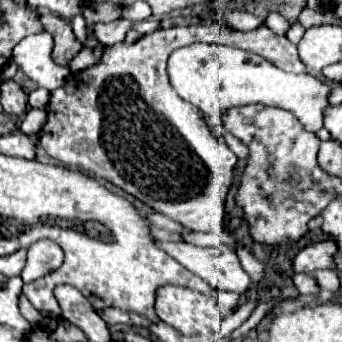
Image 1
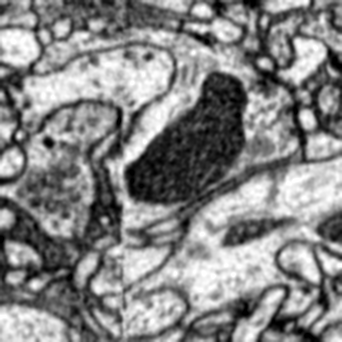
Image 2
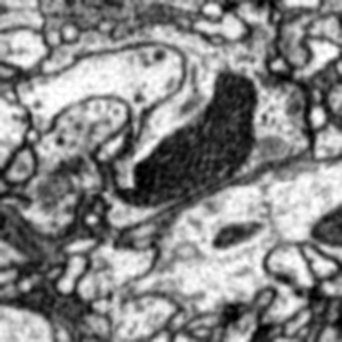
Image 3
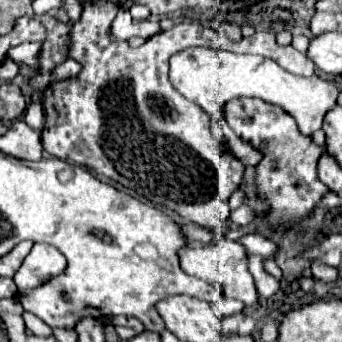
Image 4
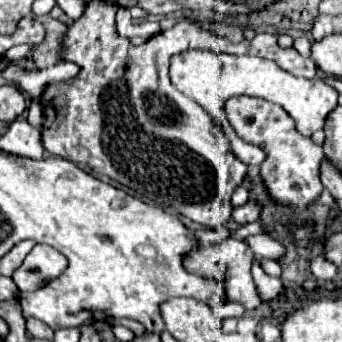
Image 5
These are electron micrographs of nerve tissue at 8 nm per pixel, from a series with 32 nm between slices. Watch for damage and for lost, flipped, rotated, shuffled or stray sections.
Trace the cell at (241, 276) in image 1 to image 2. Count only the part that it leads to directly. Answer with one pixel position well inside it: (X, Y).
(121, 266)

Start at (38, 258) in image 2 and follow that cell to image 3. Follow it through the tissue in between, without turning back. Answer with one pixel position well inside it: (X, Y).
(4, 254)

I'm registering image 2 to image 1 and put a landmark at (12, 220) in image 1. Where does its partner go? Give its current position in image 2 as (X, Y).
(329, 220)

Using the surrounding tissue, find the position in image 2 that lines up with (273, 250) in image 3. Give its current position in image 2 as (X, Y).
(283, 249)

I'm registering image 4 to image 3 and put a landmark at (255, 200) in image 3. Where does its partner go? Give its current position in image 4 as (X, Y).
(76, 199)

